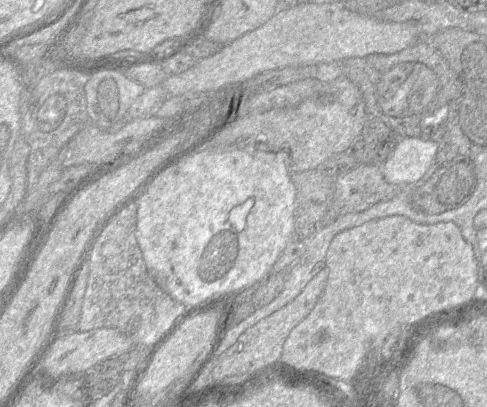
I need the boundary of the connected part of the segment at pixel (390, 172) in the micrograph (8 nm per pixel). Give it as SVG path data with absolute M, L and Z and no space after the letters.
M404 138L380 169L392 185L415 185L435 162L437 151L435 141Z

